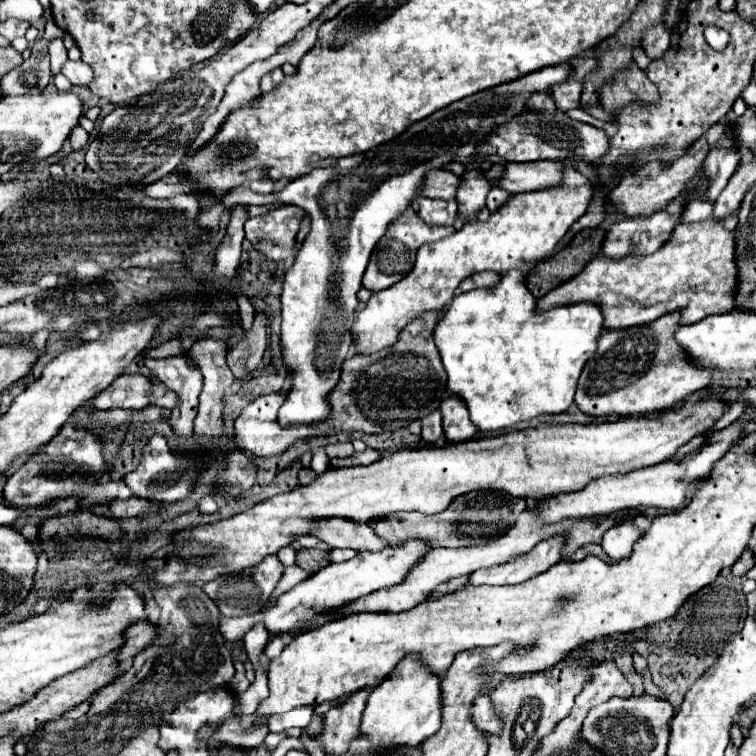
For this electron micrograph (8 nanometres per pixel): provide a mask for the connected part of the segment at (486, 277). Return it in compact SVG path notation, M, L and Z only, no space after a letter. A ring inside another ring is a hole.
M478 272L460 284L460 292L468 292L476 288L494 288L498 282L500 282L498 272Z

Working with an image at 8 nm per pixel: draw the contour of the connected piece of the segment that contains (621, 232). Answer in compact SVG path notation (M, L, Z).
M681 194L676 200L672 200L662 212L656 212L648 218L630 218L630 220L622 220L622 222L614 224L604 236L600 254L606 258L620 260L626 256L648 256L652 252L656 252L670 238L670 232L680 222L680 214L682 214L684 204L686 204L686 195Z

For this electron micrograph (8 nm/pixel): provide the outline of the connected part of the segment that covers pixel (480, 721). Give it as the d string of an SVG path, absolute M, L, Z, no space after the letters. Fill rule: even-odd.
M488 694L476 698L476 702L472 706L472 720L478 728L482 728L488 734L498 734L500 736L500 732L504 730L504 720L496 714Z

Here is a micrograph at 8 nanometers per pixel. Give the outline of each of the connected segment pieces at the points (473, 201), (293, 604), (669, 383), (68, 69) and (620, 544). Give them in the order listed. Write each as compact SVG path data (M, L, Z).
M468 170L462 176L462 188L458 188L456 202L458 202L458 218L454 222L454 228L460 230L464 222L476 218L476 214L486 206L486 194L490 190L490 184L476 172Z
M408 540L398 548L390 548L386 546L380 552L362 552L356 554L352 560L342 562L342 564L328 564L322 570L318 570L314 576L298 582L294 588L290 588L288 592L280 594L272 604L266 604L260 612L252 614L252 616L240 616L240 618L220 618L220 634L224 636L224 640L228 644L240 642L246 632L256 624L262 622L266 626L266 630L270 632L270 636L282 636L286 638L290 632L302 630L306 624L310 624L312 620L316 620L316 616L320 616L326 610L344 606L350 600L356 600L360 596L366 596L374 590L382 590L388 588L392 584L398 584L404 580L406 572L412 570L412 566L430 550L430 546L422 540Z
M664 314L658 320L626 330L602 332L592 356L580 374L574 402L578 408L594 418L606 416L634 416L656 410L668 410L680 404L690 394L710 384L712 372L698 370L688 364L688 358L674 342L680 314Z
M68 60L64 66L62 66L62 74L74 84L74 86L88 86L92 82L92 68L88 64L84 64L82 60L80 62L72 62Z
M624 522L614 528L610 528L602 538L602 548L612 560L624 560L632 554L632 548L638 538L644 536L644 530L640 530L634 522Z

